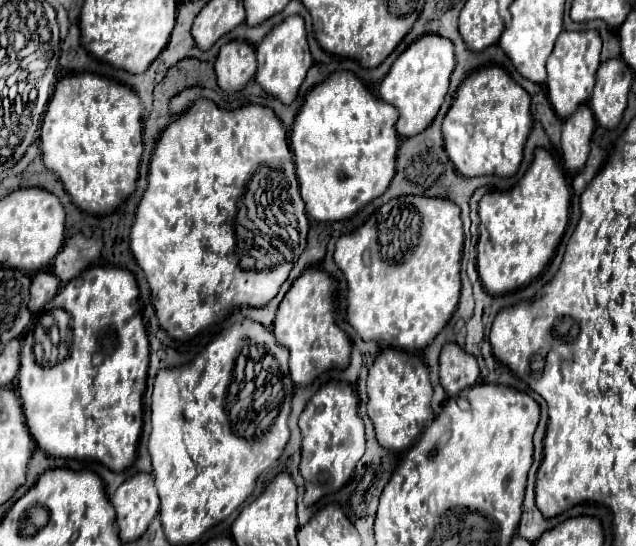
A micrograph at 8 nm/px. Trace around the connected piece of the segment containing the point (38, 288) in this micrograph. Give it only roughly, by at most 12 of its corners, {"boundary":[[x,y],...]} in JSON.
{"boundary":[[38,271],[30,285],[30,313],[58,293],[52,271]]}

